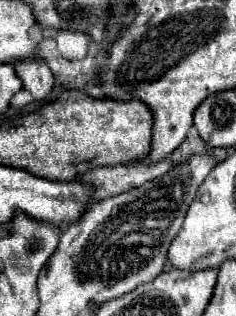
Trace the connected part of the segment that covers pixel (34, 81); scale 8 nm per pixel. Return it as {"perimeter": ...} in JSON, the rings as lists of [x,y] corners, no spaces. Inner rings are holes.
{"perimeter":[[[26,60],[26,64],[16,64],[16,74],[24,82],[24,88],[36,98],[42,100],[52,92],[54,76],[42,60]]]}

